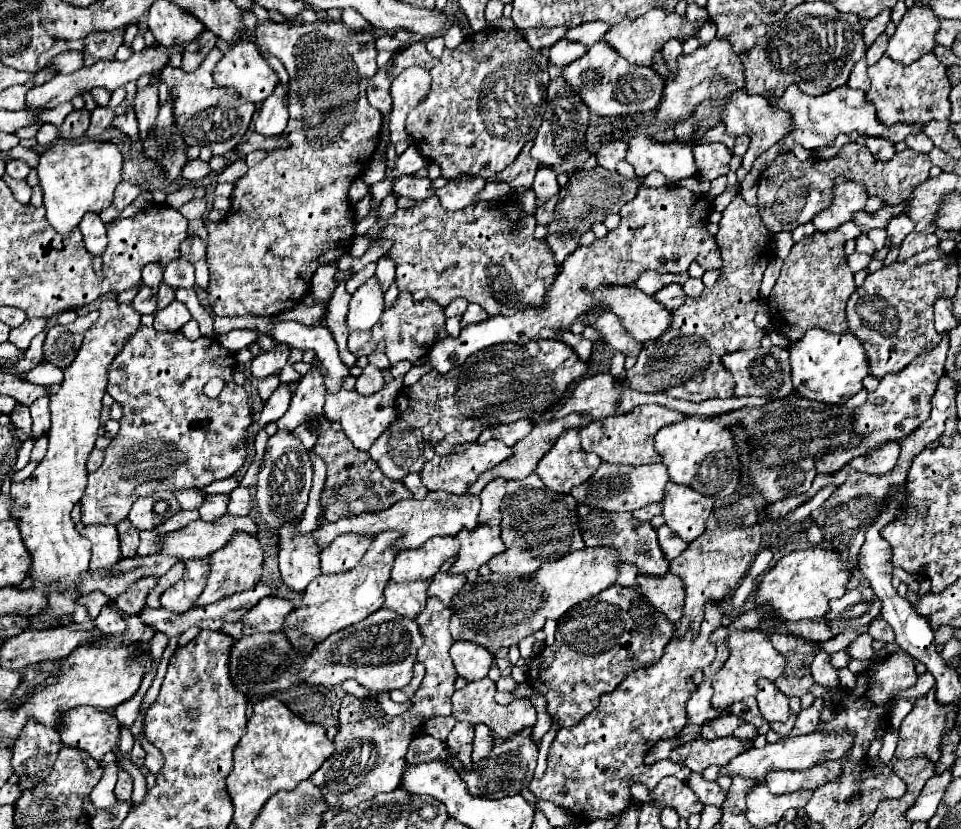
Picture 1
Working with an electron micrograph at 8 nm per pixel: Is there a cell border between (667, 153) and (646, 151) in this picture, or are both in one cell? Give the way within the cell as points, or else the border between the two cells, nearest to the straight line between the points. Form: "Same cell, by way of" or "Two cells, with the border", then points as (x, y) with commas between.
Same cell, by way of (656, 153)

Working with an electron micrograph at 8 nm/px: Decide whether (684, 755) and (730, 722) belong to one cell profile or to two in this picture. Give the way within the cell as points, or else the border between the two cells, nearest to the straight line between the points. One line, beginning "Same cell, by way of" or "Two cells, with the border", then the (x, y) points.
Two cells, with the border (699, 735), (702, 738), (705, 738), (709, 741), (717, 740), (718, 738), (727, 738), (728, 736), (733, 735)

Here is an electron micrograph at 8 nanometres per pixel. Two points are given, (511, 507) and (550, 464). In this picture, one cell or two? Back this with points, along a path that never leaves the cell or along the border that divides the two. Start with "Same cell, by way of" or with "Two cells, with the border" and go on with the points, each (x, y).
Two cells, with the border (535, 472), (550, 490), (562, 494), (570, 493)

